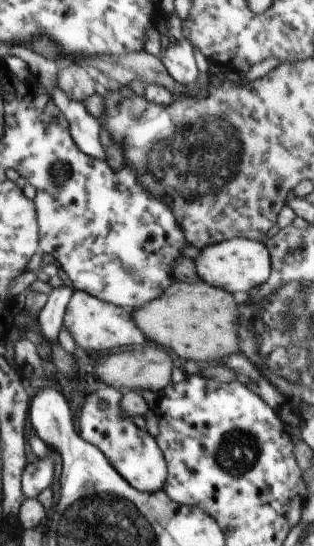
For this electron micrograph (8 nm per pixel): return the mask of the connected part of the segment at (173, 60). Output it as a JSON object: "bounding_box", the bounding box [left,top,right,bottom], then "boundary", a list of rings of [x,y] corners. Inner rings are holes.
{"bounding_box":[160,39,197,86],"boundary":[[[184,39],[175,40],[160,54],[167,74],[180,85],[191,86],[197,79],[192,46]]]}

